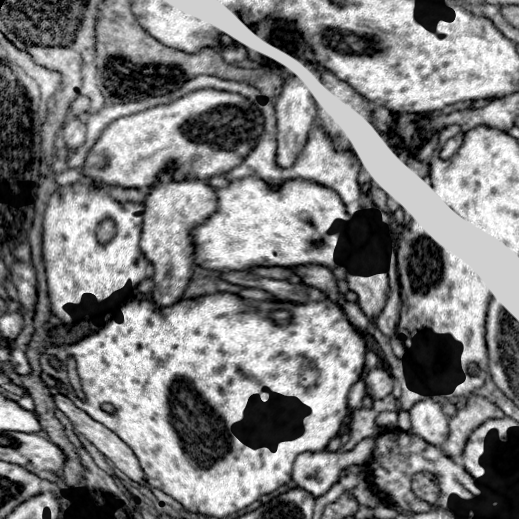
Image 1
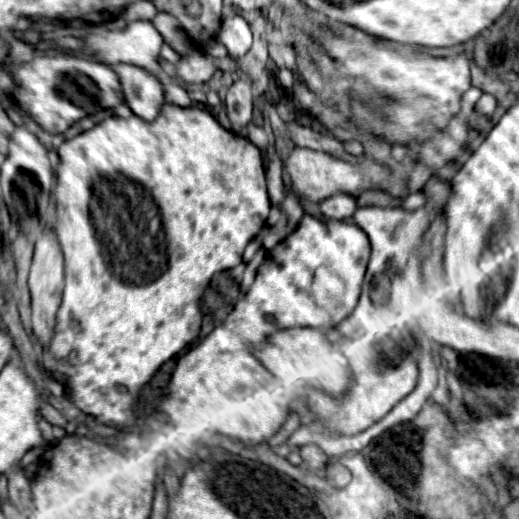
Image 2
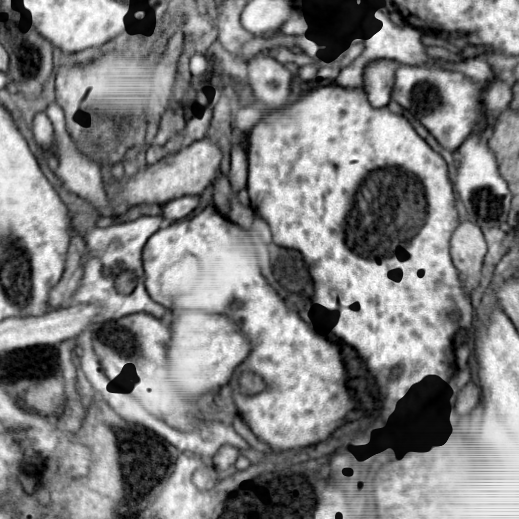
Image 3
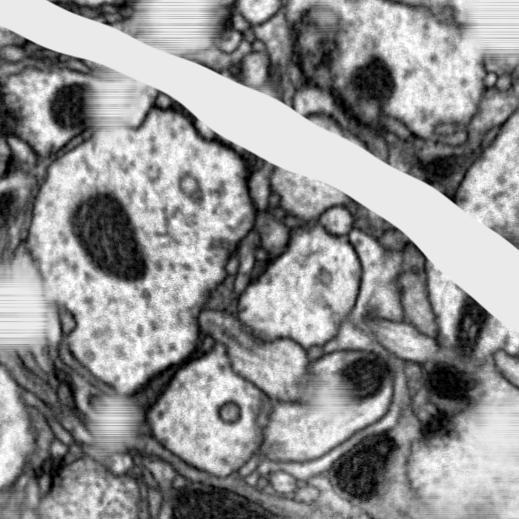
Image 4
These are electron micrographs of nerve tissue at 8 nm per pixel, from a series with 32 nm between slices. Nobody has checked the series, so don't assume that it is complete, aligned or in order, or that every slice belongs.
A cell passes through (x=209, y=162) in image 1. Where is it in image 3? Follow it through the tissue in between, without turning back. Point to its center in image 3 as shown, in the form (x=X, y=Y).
(x=132, y=350)

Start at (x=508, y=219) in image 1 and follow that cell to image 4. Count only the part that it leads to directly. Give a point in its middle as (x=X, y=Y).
(x=386, y=58)

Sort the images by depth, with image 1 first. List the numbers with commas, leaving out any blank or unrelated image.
1, 4, 2, 3

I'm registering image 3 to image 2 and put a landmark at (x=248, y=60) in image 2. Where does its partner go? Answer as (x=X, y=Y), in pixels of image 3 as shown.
(x=248, y=40)

